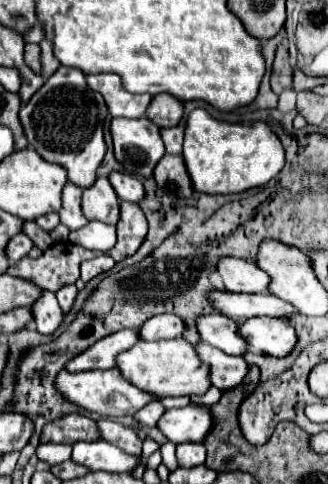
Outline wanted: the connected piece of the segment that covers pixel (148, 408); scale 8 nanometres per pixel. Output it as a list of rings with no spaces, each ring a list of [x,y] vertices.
[[[151,401],[151,403],[147,403],[145,407],[141,407],[133,417],[139,421],[139,423],[145,423],[145,425],[149,425],[149,427],[155,427],[157,425],[157,421],[159,421],[159,417],[163,415],[163,405],[159,403],[159,401]]]

